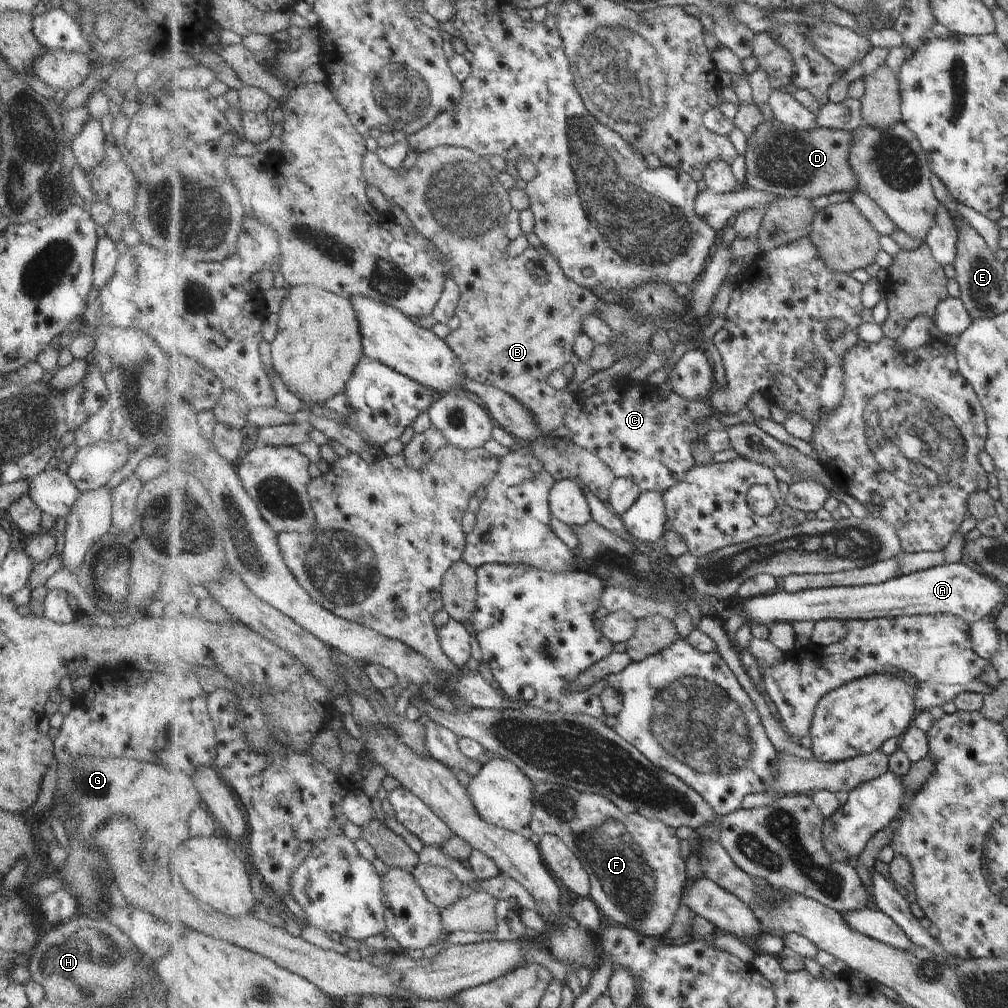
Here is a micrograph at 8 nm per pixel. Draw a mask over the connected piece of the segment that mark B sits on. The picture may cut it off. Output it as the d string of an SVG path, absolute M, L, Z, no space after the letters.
M442 146L432 151L421 152L415 166L407 172L397 172L389 168L375 154L367 151L362 164L363 176L369 186L375 186L387 202L400 206L407 216L411 216L416 230L429 239L443 253L448 261L450 276L459 285L461 296L456 310L461 325L451 331L445 342L461 359L462 369L469 379L484 385L491 385L514 396L525 405L535 417L540 434L545 438L527 442L530 452L544 465L556 481L580 479L593 494L609 504L610 492L616 482L616 473L595 453L589 452L571 440L562 441L557 436L557 428L565 426L564 418L572 410L577 394L558 391L548 383L552 372L560 371L573 358L573 344L582 333L582 320L594 315L601 302L591 289L582 287L571 280L560 265L560 261L545 247L528 246L522 254L505 258L505 250L510 248L507 236L507 215L513 210L509 202L509 192L497 180L497 170L488 157L481 156L468 148Z

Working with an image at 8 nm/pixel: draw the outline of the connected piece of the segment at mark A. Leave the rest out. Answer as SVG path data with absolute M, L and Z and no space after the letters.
M945 563L944 565L903 575L889 579L887 582L876 585L863 585L854 587L829 587L824 589L811 589L798 593L788 593L787 591L777 590L770 595L755 597L745 603L744 618L760 622L761 624L769 623L791 623L795 620L813 620L819 622L825 619L841 619L849 621L850 619L882 619L895 618L911 615L953 615L961 617L968 623L985 618L987 614L1004 602L1004 593L997 584L989 577L976 573L973 569L967 568L963 563Z

